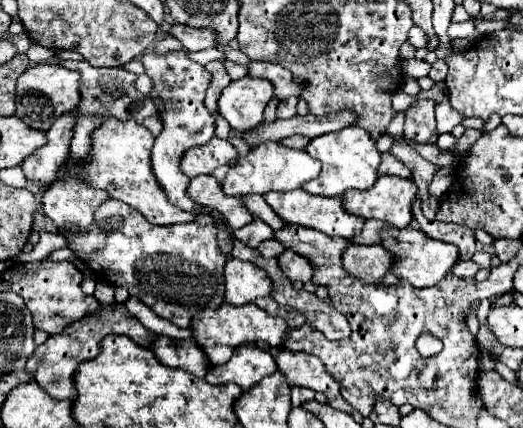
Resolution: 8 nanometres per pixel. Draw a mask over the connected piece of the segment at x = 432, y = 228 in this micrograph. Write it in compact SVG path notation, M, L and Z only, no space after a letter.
M419 197L415 198L412 205L412 214L420 224L420 230L434 238L434 240L442 240L442 242L450 242L458 248L458 256L460 260L470 260L476 252L476 240L474 240L474 232L462 224L448 224L448 222L430 222L424 218L421 211L421 202Z

